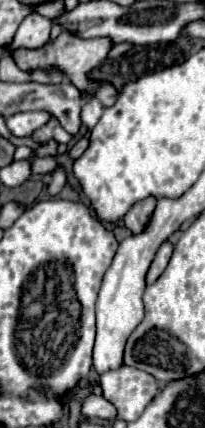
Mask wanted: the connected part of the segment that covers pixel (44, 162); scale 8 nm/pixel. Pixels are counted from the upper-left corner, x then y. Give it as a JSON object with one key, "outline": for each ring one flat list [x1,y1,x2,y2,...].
{"outline":[[33,158,33,174,51,174,57,168,55,158]]}

